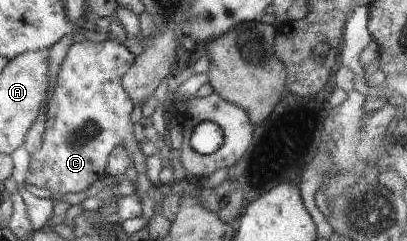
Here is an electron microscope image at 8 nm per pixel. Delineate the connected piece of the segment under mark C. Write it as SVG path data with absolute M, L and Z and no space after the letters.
M90 40L74 42L60 66L56 85L47 103L46 123L43 133L42 147L31 155L25 183L36 185L40 189L48 189L52 195L78 194L86 191L94 181L98 181L104 173L106 159L110 159L110 151L116 146L125 147L134 155L138 173L146 173L146 156L140 151L132 133L132 99L123 87L123 75L134 65L134 55L126 49L125 44L115 40L92 42Z

